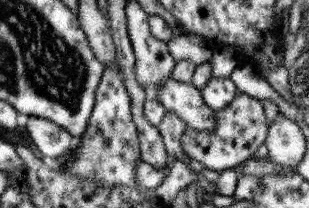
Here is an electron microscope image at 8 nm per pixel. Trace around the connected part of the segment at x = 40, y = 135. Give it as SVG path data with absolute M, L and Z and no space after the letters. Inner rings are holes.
M29 117L26 128L43 156L58 158L73 147L75 138L59 124L40 117Z

